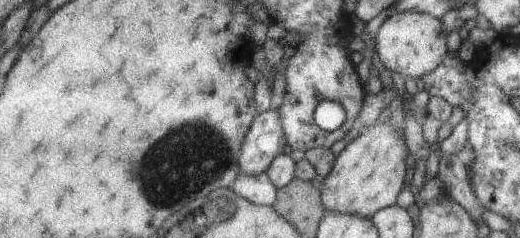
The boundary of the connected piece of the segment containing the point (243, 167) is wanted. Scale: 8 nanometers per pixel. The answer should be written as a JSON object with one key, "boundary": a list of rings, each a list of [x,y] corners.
{"boundary":[[[267,109],[258,114],[245,135],[239,156],[239,175],[255,176],[266,172],[271,161],[283,154],[287,142],[279,110]]]}

